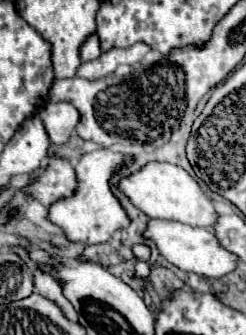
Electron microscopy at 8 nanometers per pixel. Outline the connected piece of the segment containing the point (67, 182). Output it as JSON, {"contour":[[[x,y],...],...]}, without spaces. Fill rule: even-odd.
{"contour":[[[48,159],[48,169],[24,191],[40,199],[46,207],[54,201],[72,195],[76,189],[74,167],[66,159]]]}

